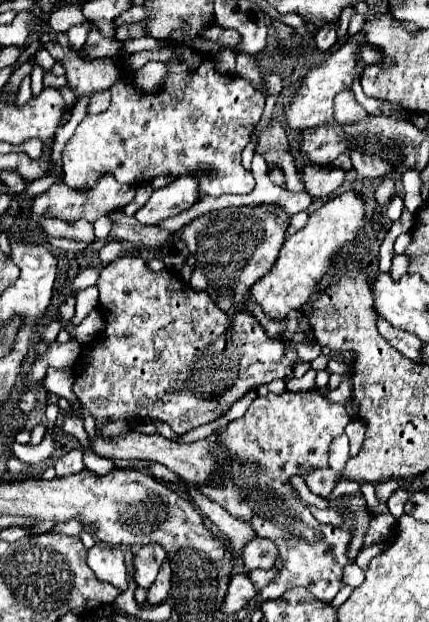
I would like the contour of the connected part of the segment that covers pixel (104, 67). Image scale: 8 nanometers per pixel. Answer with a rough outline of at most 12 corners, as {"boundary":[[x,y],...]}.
{"boundary":[[67,32],[45,48],[67,70],[77,100],[107,90],[119,76],[109,58],[83,62]]}

